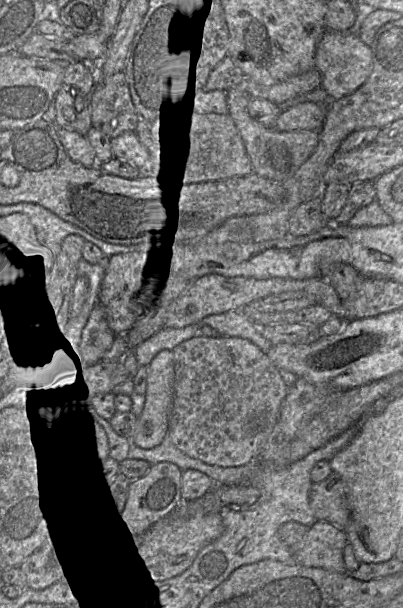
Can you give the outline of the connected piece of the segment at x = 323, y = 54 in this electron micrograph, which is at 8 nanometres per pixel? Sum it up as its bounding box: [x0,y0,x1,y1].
[315,31,373,101]

